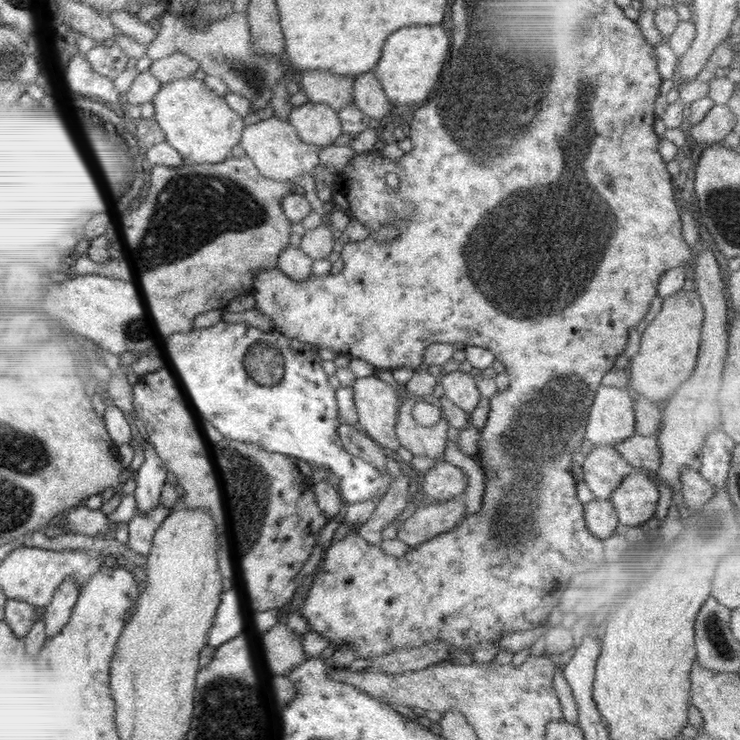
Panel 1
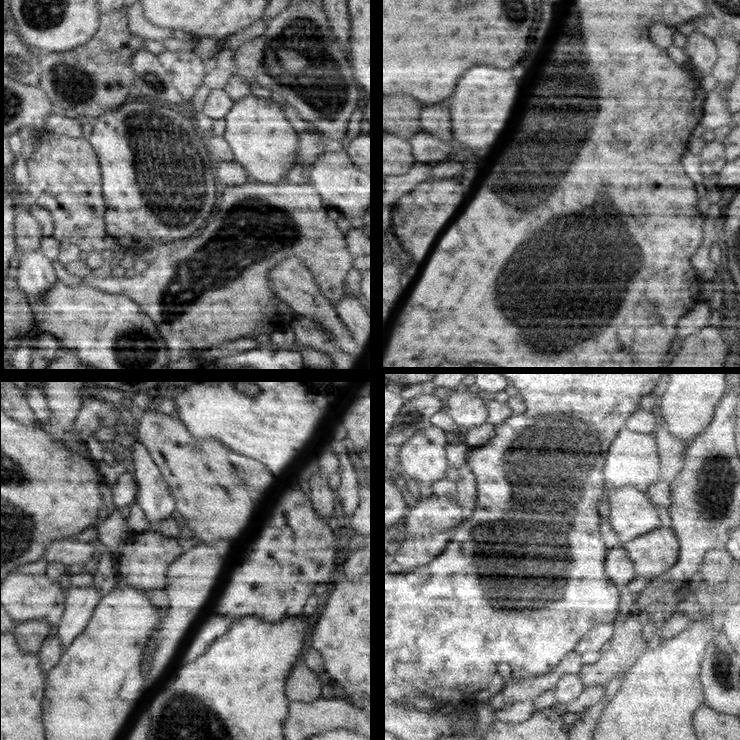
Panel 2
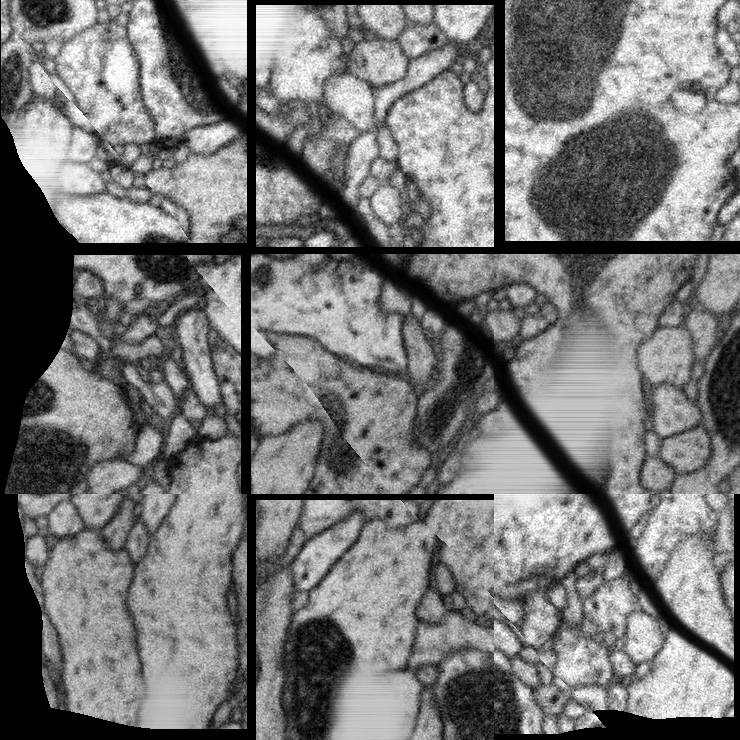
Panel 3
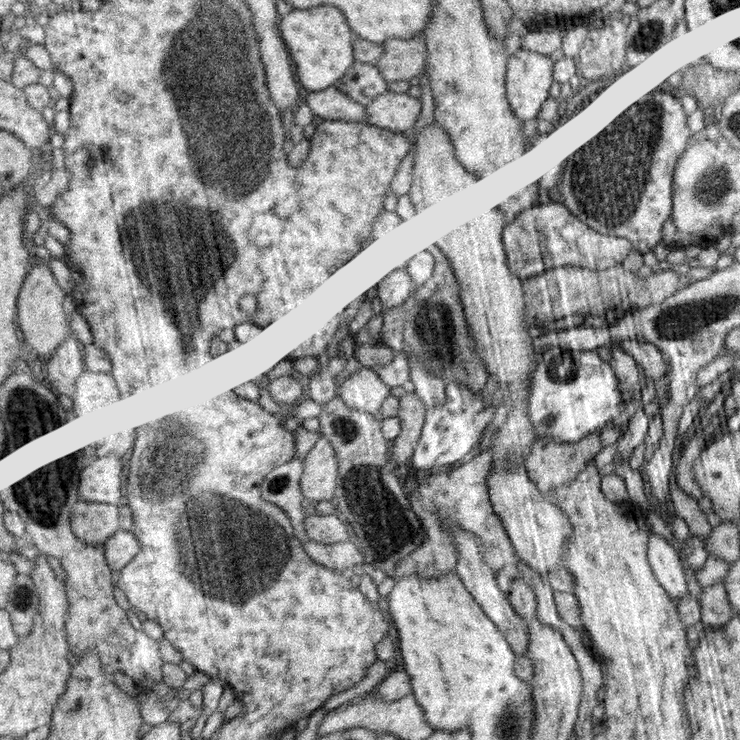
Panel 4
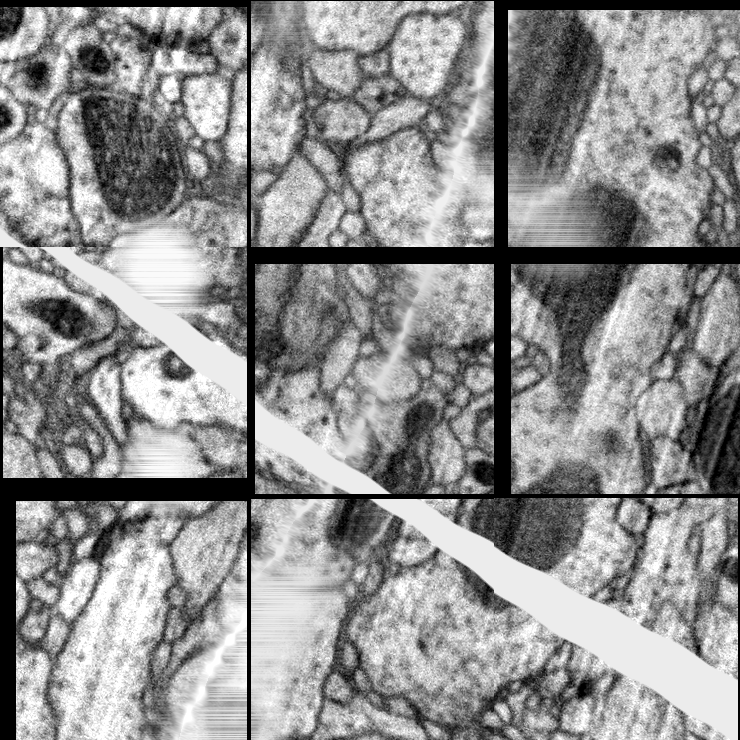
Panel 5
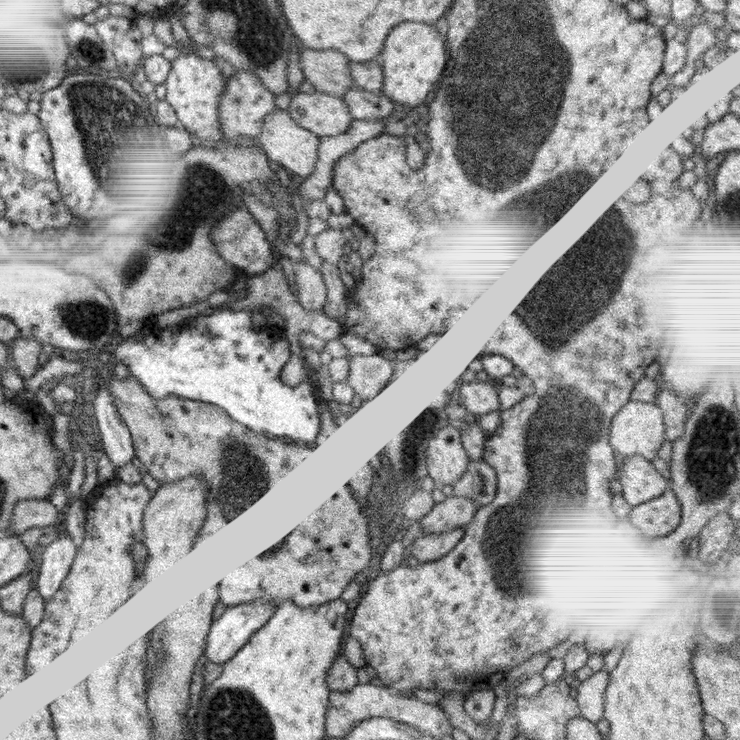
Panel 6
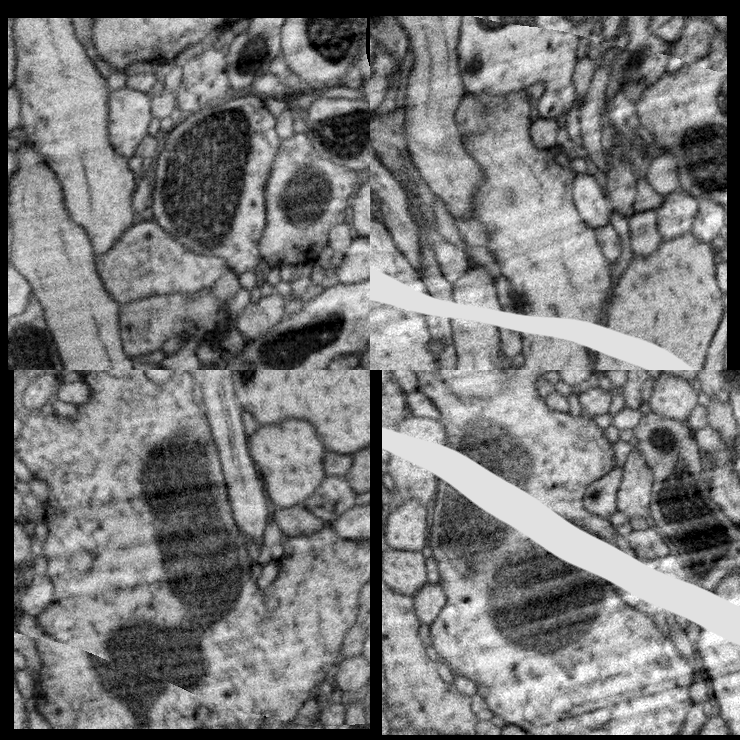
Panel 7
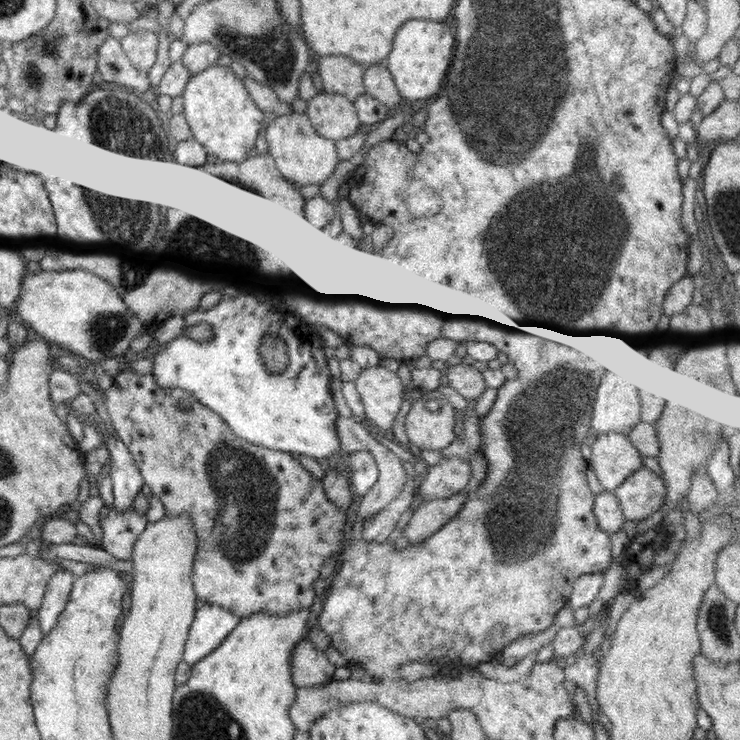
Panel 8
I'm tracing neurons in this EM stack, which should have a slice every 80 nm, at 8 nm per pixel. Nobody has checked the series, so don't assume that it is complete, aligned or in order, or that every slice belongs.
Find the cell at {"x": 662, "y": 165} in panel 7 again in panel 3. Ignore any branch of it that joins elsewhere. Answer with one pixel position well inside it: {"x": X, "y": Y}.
{"x": 106, "y": 477}

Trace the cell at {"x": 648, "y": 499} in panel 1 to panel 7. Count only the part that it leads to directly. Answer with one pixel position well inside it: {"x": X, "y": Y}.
{"x": 403, "y": 572}

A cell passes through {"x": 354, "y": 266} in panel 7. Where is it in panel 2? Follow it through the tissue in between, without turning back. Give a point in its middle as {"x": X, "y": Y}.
{"x": 37, "y": 273}

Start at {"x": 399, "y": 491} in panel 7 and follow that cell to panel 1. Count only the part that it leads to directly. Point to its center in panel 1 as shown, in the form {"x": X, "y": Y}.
{"x": 612, "y": 422}

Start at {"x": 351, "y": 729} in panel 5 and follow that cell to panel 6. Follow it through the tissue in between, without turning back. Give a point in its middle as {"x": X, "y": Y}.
{"x": 344, "y": 709}

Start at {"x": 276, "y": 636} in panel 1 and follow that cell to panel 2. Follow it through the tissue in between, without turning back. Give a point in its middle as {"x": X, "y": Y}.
{"x": 303, "y": 686}

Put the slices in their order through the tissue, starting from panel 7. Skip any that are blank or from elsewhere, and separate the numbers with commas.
7, 4, 5, 3, 6, 2, 8, 1

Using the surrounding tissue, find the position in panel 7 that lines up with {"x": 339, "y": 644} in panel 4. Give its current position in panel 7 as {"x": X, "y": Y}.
{"x": 656, "y": 690}

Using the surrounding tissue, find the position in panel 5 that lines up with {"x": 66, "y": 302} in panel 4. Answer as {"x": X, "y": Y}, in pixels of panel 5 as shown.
{"x": 697, "y": 307}

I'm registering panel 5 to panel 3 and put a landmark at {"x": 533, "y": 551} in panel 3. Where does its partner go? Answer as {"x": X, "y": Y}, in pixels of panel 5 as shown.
{"x": 462, "y": 668}

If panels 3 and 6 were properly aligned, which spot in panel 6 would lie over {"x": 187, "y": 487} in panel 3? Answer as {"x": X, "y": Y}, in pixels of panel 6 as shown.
{"x": 99, "y": 528}

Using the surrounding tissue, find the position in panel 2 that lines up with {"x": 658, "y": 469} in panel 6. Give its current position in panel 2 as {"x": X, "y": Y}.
{"x": 656, "y": 504}

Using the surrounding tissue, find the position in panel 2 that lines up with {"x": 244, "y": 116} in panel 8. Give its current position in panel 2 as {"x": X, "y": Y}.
{"x": 285, "y": 146}

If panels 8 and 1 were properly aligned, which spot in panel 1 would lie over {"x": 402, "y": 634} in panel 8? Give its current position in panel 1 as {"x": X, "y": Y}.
{"x": 393, "y": 630}

